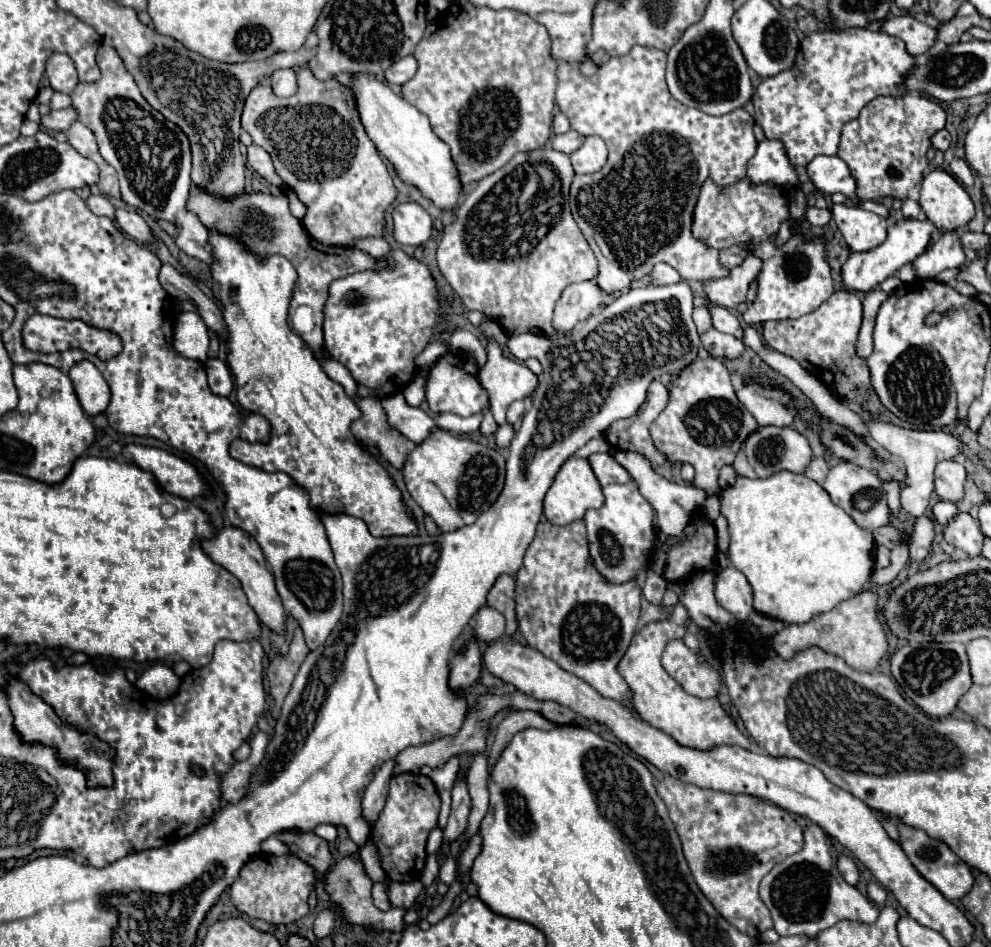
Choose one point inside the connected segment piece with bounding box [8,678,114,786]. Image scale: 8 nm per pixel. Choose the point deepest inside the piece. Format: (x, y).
(35, 721)

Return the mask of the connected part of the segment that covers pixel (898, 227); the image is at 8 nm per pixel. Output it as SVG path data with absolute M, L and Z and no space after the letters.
M898 220L896 224L892 224L888 228L888 238L884 240L884 244L880 244L874 250L868 252L850 252L848 260L842 266L842 284L846 290L850 292L868 292L874 286L882 284L886 278L894 276L904 264L916 260L930 244L932 234L936 232L936 226L930 220Z

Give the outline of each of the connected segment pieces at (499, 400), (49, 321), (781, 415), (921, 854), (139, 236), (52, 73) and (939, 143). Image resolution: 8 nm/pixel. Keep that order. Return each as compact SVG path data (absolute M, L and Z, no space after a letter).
M492 320L484 322L480 326L480 332L488 338L488 362L478 372L478 382L482 384L482 388L488 394L488 408L494 414L496 422L504 424L506 422L506 410L508 410L508 406L512 402L516 402L516 400L528 398L536 390L538 378L536 378L536 374L530 368L526 368L526 364L522 364L518 360L512 360L512 358L506 358L502 354L502 348L506 346L506 332L496 322L492 322Z
M36 314L24 324L22 336L24 336L24 346L28 350L44 352L44 354L64 352L64 350L70 350L70 348L80 348L80 350L86 350L88 354L94 354L94 356L98 356L102 360L108 360L108 358L118 356L122 352L122 342L120 342L120 338L116 334L92 328L92 326L84 324L82 320L60 320L60 318Z
M744 384L738 392L738 400L746 406L746 410L756 418L758 426L790 426L796 412L792 412L792 400L788 400L788 392L780 392L778 388L756 388L756 384Z
M898 822L898 830L900 830L900 846L906 852L908 860L912 862L912 866L948 900L960 900L962 896L966 896L972 890L974 884L974 876L970 872L970 868L946 846L940 844L940 840L932 840L926 832L920 832L916 828L908 828L906 824Z
M120 206L120 208L116 208L116 214L114 214L114 216L116 216L118 226L120 226L130 238L138 240L140 244L154 242L150 226L144 222L144 218L142 218L136 210L132 210L132 208L128 208L128 206Z
M54 52L46 64L46 76L50 78L52 90L70 94L78 84L78 74L72 58L68 54Z
M944 128L938 130L938 132L930 138L930 142L932 142L932 148L934 148L934 150L942 150L942 152L944 152L944 150L950 146L950 134L948 134L948 130L944 130Z

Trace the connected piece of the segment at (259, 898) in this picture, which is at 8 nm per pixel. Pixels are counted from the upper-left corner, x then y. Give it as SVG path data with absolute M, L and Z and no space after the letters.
M264 856L250 860L242 868L240 878L230 888L230 898L238 912L250 918L260 918L274 926L292 924L308 914L308 896L314 888L314 882L314 868L304 860L294 856Z

